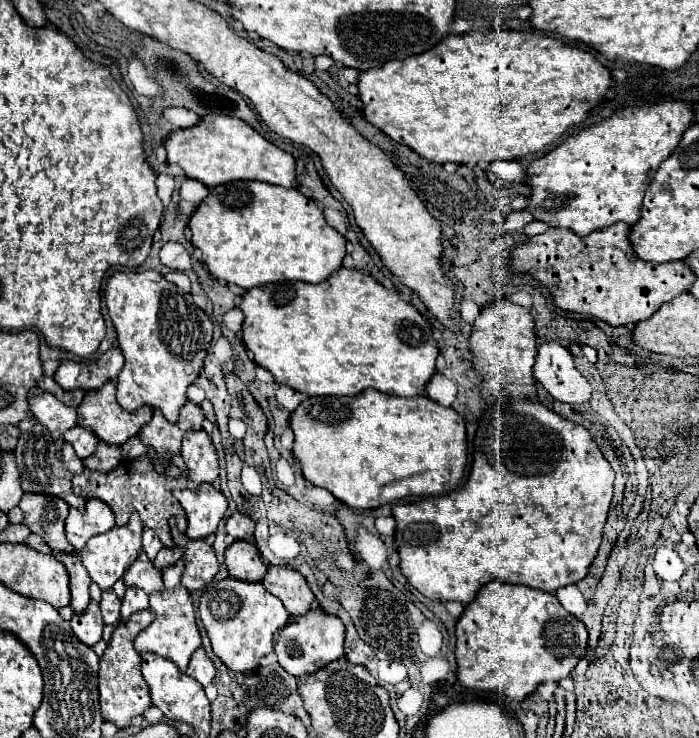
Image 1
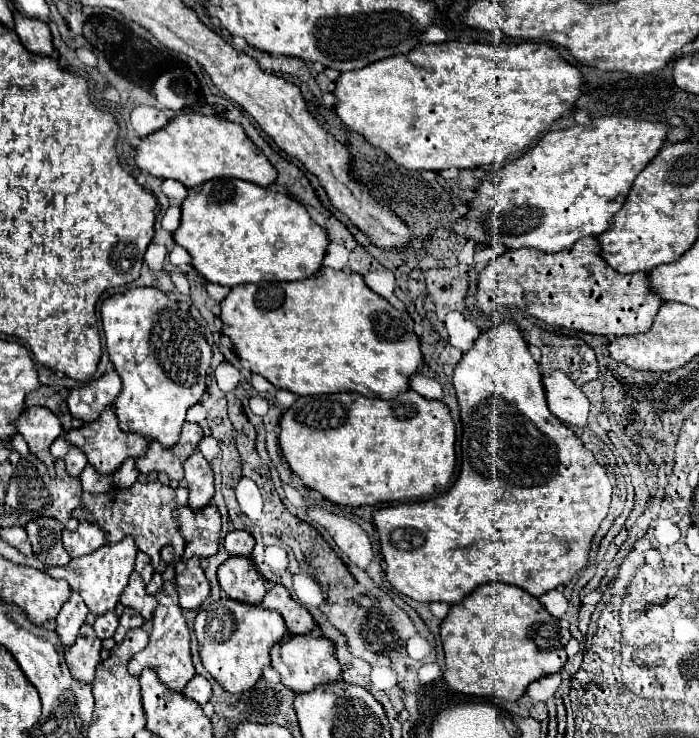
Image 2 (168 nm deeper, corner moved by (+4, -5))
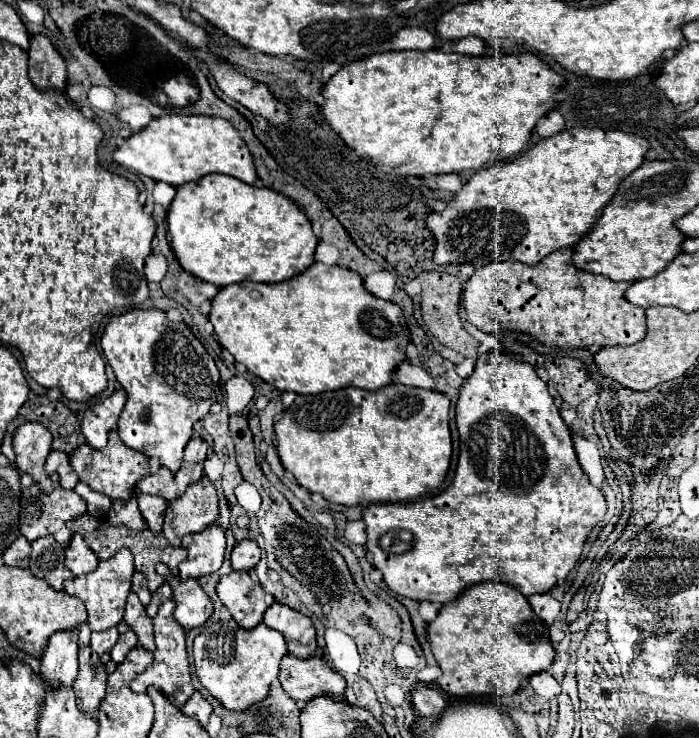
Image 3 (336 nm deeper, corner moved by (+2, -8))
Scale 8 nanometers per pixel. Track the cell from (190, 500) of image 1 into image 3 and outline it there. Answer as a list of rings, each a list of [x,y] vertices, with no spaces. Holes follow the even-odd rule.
[[[214,525],[196,535],[184,535],[182,547],[188,551],[188,559],[180,563],[180,579],[200,579],[212,575],[222,567],[226,537],[224,531]]]

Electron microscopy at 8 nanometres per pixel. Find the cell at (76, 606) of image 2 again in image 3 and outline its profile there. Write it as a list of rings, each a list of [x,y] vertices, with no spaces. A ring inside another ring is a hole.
[[[60,631],[52,635],[42,657],[40,677],[50,689],[72,687],[78,675],[78,633]]]

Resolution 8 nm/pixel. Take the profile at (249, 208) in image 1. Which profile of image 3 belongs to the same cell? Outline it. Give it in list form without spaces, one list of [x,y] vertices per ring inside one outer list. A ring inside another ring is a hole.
[[[212,173],[196,181],[176,187],[176,197],[168,209],[168,233],[176,259],[182,269],[200,277],[202,281],[214,283],[216,287],[226,287],[240,281],[258,281],[258,283],[280,283],[296,273],[302,273],[314,263],[314,249],[318,237],[312,231],[306,215],[282,193],[276,193],[266,187],[248,185],[240,179]]]

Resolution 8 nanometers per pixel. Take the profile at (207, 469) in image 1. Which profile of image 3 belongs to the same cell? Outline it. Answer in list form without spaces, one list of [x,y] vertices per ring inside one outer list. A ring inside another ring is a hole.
[[[204,475],[192,483],[180,499],[168,503],[164,515],[164,537],[170,547],[180,547],[180,539],[188,533],[200,533],[218,517],[218,497],[210,479]]]

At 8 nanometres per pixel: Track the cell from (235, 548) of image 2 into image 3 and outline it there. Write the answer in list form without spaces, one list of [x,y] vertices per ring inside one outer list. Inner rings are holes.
[[[244,539],[232,549],[230,563],[232,563],[232,569],[236,571],[250,571],[258,565],[258,561],[260,561],[260,547],[256,541]]]

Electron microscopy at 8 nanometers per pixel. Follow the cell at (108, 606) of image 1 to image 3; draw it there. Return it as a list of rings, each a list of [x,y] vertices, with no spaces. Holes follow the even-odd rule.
[[[112,627],[110,631],[102,631],[102,633],[92,633],[92,649],[102,655],[102,653],[110,653],[112,647],[118,641],[118,631]]]

